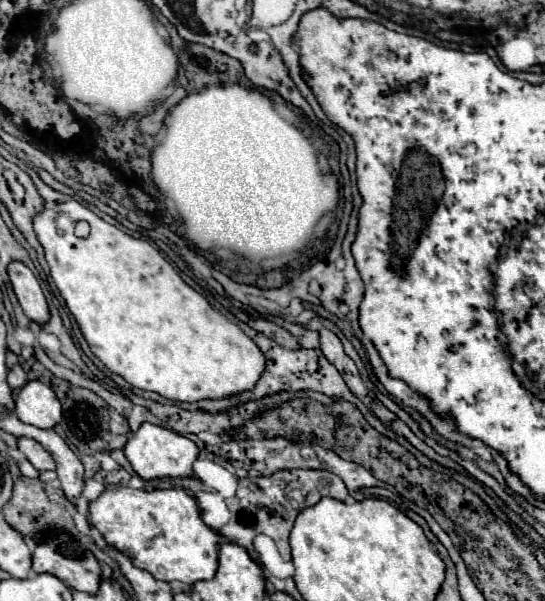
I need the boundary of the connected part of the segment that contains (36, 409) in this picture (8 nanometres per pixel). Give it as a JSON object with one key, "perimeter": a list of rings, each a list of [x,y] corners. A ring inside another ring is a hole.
{"perimeter":[[[32,380],[16,396],[16,416],[26,424],[50,430],[62,420],[62,404],[50,386]]]}

